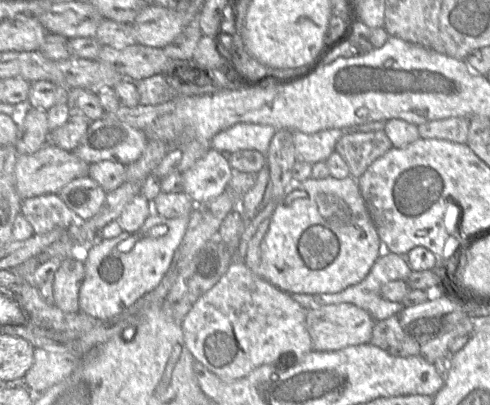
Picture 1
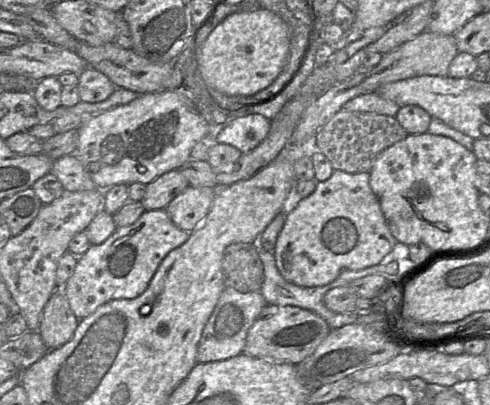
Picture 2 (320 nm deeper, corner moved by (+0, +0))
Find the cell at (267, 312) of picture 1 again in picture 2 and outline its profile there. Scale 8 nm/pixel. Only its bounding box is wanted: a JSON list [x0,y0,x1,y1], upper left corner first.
[197,287,266,362]

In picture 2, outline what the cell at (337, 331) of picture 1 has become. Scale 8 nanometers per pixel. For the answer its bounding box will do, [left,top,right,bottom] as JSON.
[242,304,330,365]

